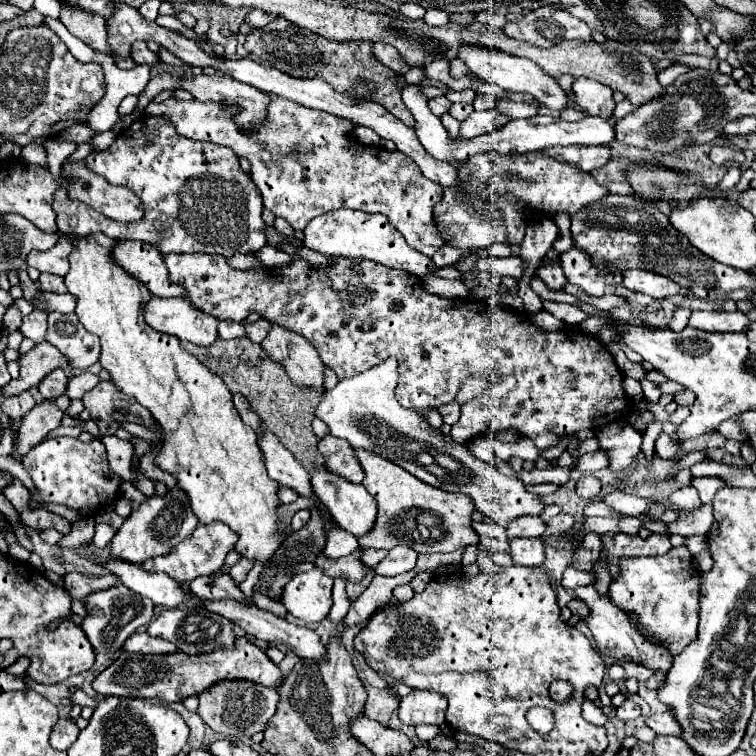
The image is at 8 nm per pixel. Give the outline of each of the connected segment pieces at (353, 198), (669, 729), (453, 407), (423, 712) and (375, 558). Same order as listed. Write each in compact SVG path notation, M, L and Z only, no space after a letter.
M270 95L270 103L266 109L266 117L260 123L260 127L252 131L242 131L234 117L240 113L240 105L228 105L228 103L212 103L212 101L176 101L170 97L164 103L150 103L146 107L146 113L150 115L166 115L176 131L184 137L196 139L196 141L210 141L216 145L230 147L236 157L246 157L252 163L250 177L254 185L258 187L264 207L270 209L276 217L286 219L296 231L302 231L308 221L314 217L336 211L336 209L360 209L366 213L382 213L390 219L390 223L404 235L410 247L420 251L422 255L432 257L442 245L444 239L440 237L440 231L434 221L434 205L442 199L442 187L436 187L430 179L424 179L422 171L416 167L416 163L400 153L400 151L386 151L384 147L374 145L362 145L352 137L354 123L348 119L340 119L336 115L330 115L326 111L308 109L296 101Z
M670 711L646 717L646 725L658 735L676 735L676 737L680 737L680 725L676 723L676 719L672 719Z
M456 401L454 403L448 403L448 405L440 405L438 407L438 413L440 413L440 417L442 417L444 423L454 425L458 421L458 417L460 417L460 405Z
M414 689L400 699L400 719L406 725L440 725L446 719L446 697L436 691Z
M366 549L364 551L364 555L362 555L362 559L364 559L364 563L366 565L370 565L370 567L376 567L384 557L386 557L386 549Z

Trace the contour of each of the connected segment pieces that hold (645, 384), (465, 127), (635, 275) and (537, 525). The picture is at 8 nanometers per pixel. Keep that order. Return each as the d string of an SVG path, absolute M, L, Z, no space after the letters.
M642 379L640 385L642 385L642 391L644 391L644 397L646 397L650 403L658 403L658 397L660 397L658 387L656 387L652 381L648 381L648 379Z
M492 107L492 109L486 109L486 111L472 111L472 113L462 121L460 133L462 133L464 139L472 139L472 137L484 135L484 133L498 131L498 129L502 129L508 121L510 121L510 117L504 115L504 113L500 113L498 107Z
M628 269L622 273L624 275L624 287L628 287L630 291L638 291L656 299L662 297L670 297L670 295L684 295L684 289L670 281L668 277L662 277L658 273L652 271L642 271L642 269Z
M524 515L520 519L514 519L508 523L506 533L510 539L514 537L542 537L546 531L546 523L540 517L532 517L532 515Z

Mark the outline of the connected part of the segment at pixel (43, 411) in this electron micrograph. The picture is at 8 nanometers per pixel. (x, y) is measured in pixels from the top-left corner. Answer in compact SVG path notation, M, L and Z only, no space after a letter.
M44 399L34 405L32 411L22 419L20 425L20 443L16 445L16 455L26 455L30 447L36 447L52 429L56 429L62 421L62 411L54 405L54 401Z

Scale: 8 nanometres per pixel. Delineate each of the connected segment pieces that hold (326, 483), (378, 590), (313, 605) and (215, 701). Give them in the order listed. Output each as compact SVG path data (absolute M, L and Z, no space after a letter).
M320 467L312 471L312 489L316 491L316 497L328 507L336 523L340 523L340 527L350 531L354 537L364 535L364 531L372 527L376 519L376 501L372 499L372 495L368 495L368 491L360 483L350 483L348 479L334 475L326 467Z
M416 569L402 573L402 575L394 575L394 577L384 577L384 575L374 575L372 583L368 585L368 589L352 603L350 611L344 617L344 627L352 627L352 625L366 625L368 619L378 613L380 609L388 607L392 601L392 589L398 585L406 585L410 583L414 577L418 575Z
M318 567L294 575L282 593L282 603L290 615L304 623L320 623L328 617L332 607L334 581Z
M226 679L198 695L198 715L210 725L216 733L232 735L232 737L250 737L258 731L264 731L268 719L274 715L278 705L278 693L272 687L264 687L260 683L248 679Z

